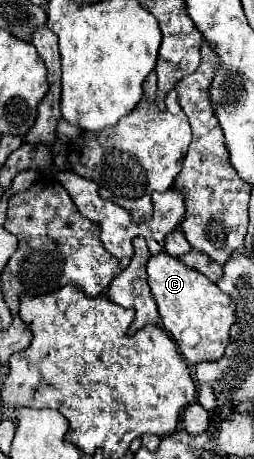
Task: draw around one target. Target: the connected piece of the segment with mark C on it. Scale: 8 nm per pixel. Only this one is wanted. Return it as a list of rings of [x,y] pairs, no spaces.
[[[166,250],[148,258],[148,286],[158,304],[162,326],[190,364],[216,360],[224,354],[230,338],[228,330],[234,322],[234,308],[228,294],[220,292],[212,280],[170,256]]]

